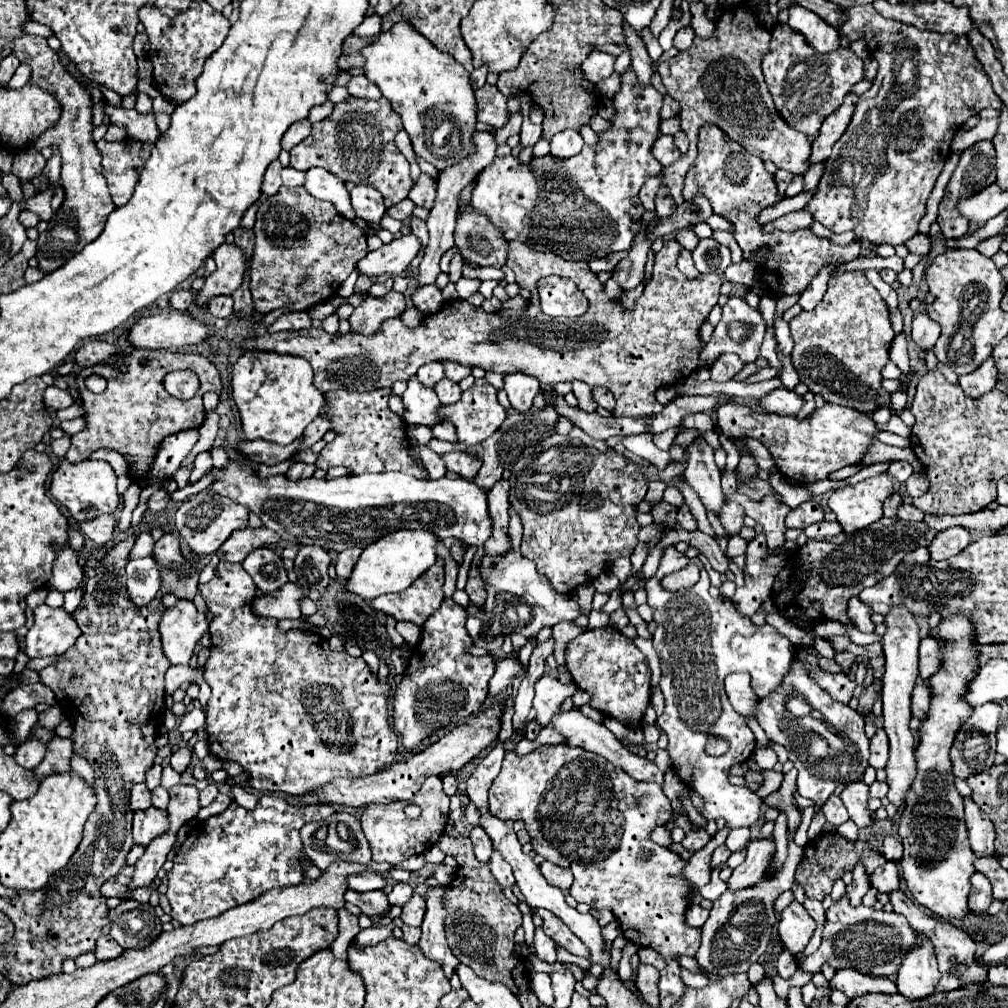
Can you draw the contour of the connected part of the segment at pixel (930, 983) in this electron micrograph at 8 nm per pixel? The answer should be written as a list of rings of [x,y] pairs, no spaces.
[[[917,933],[917,939],[919,945],[905,955],[897,975],[897,991],[907,1001],[925,999],[927,995],[933,995],[941,979],[931,941],[923,933]]]

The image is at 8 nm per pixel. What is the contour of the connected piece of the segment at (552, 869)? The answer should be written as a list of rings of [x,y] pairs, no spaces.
[[[543,861],[543,863],[541,863],[541,873],[543,873],[543,877],[547,879],[549,885],[555,885],[555,887],[559,887],[559,889],[563,889],[563,891],[569,889],[571,883],[573,883],[571,871],[567,871],[567,869],[551,863],[551,861]]]

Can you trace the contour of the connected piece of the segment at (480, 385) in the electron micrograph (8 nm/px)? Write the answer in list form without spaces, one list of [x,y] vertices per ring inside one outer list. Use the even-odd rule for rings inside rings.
[[[475,379],[473,387],[463,391],[463,397],[455,405],[439,409],[443,419],[451,419],[457,427],[457,439],[465,445],[477,445],[491,437],[507,417],[505,409],[497,401],[497,391],[487,379]]]

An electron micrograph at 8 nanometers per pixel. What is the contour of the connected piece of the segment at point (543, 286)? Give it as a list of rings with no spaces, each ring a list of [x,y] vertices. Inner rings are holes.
[[[563,277],[539,279],[537,291],[545,315],[579,317],[588,310],[588,300],[571,279],[563,279]]]

